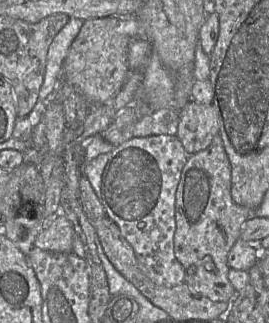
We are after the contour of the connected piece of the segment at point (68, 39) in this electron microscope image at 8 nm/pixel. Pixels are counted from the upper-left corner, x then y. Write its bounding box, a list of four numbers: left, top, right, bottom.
[33,18,83,109]

